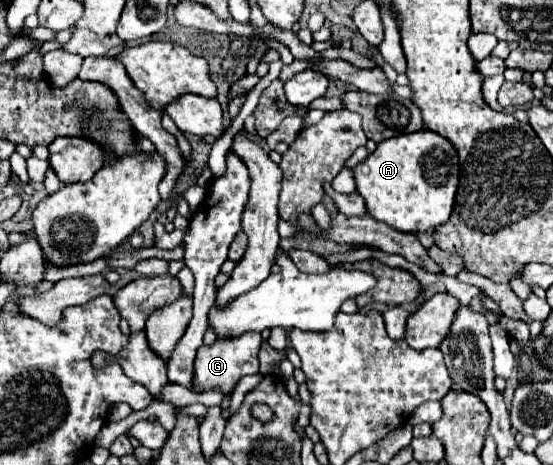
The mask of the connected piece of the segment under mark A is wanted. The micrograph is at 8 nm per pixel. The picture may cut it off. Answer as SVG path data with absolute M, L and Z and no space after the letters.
M418 130L412 134L400 134L380 142L378 148L370 154L370 158L354 166L352 172L356 192L364 198L366 210L374 220L384 222L402 232L426 232L428 228L436 228L442 222L448 222L456 198L460 164L454 146L446 138L442 138L432 130Z

